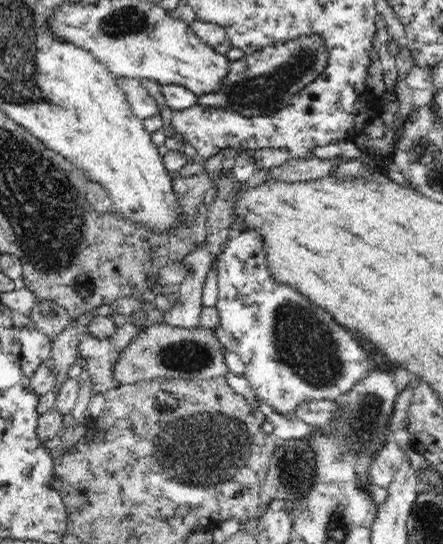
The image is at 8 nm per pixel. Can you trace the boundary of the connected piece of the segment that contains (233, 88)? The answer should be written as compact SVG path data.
M301 34L289 40L267 44L257 52L233 61L231 72L225 79L226 87L216 95L200 96L200 102L207 106L214 104L234 109L247 117L269 116L289 106L296 94L323 77L329 62L328 44L320 34Z

